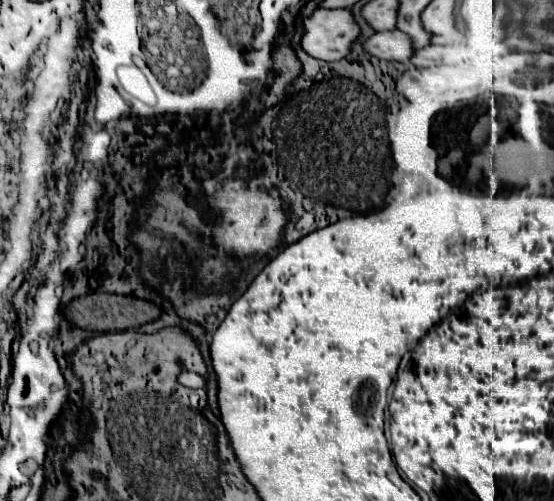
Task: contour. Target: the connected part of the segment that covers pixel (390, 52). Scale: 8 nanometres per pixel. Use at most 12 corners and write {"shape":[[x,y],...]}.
{"shape":[[398,29],[368,37],[364,51],[376,59],[406,61],[414,47]]}

